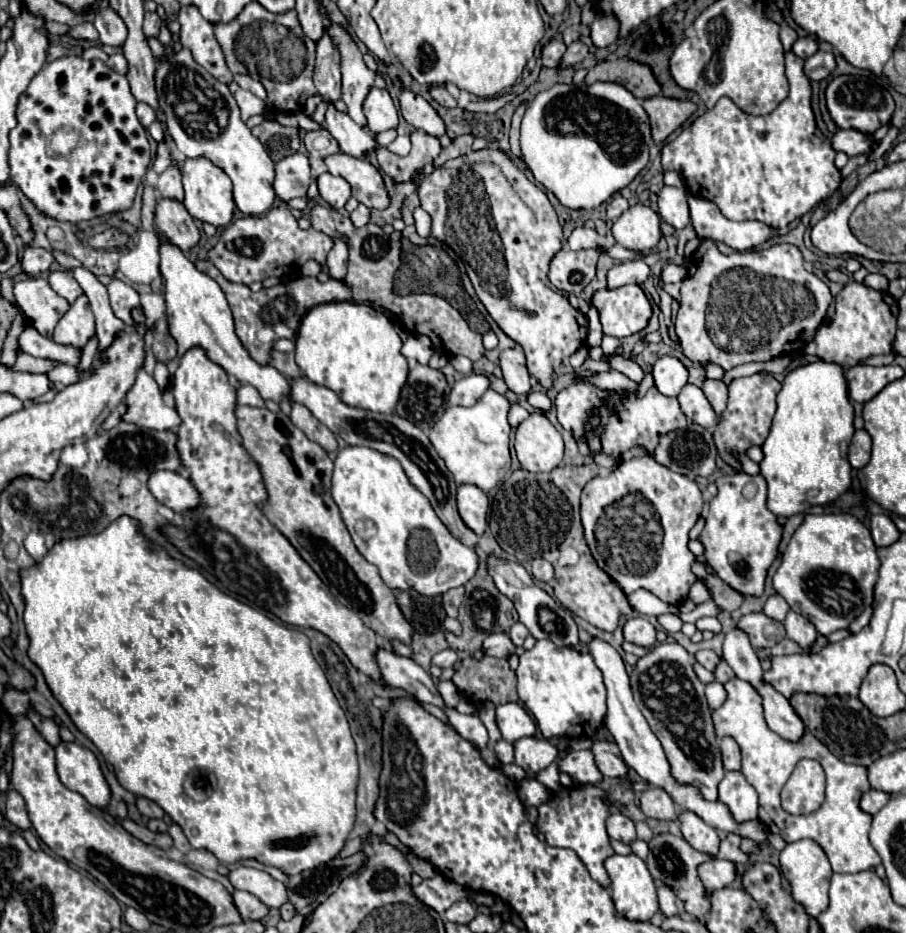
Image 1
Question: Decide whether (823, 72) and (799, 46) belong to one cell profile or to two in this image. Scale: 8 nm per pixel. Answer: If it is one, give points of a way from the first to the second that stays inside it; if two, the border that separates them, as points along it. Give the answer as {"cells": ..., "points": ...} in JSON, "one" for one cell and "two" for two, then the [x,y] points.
{"cells":"two","points":[[804,61],[807,58],[813,56],[813,54],[815,54],[815,52],[818,51],[819,41]]}

